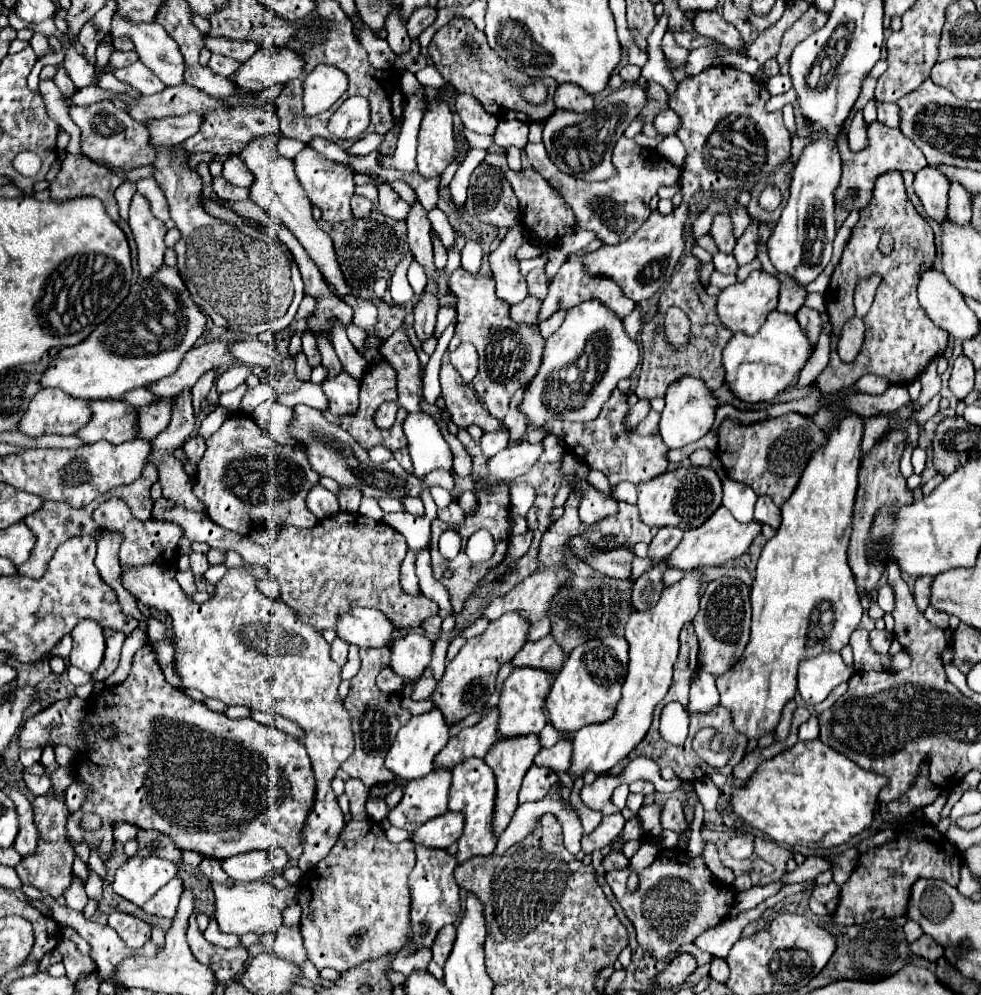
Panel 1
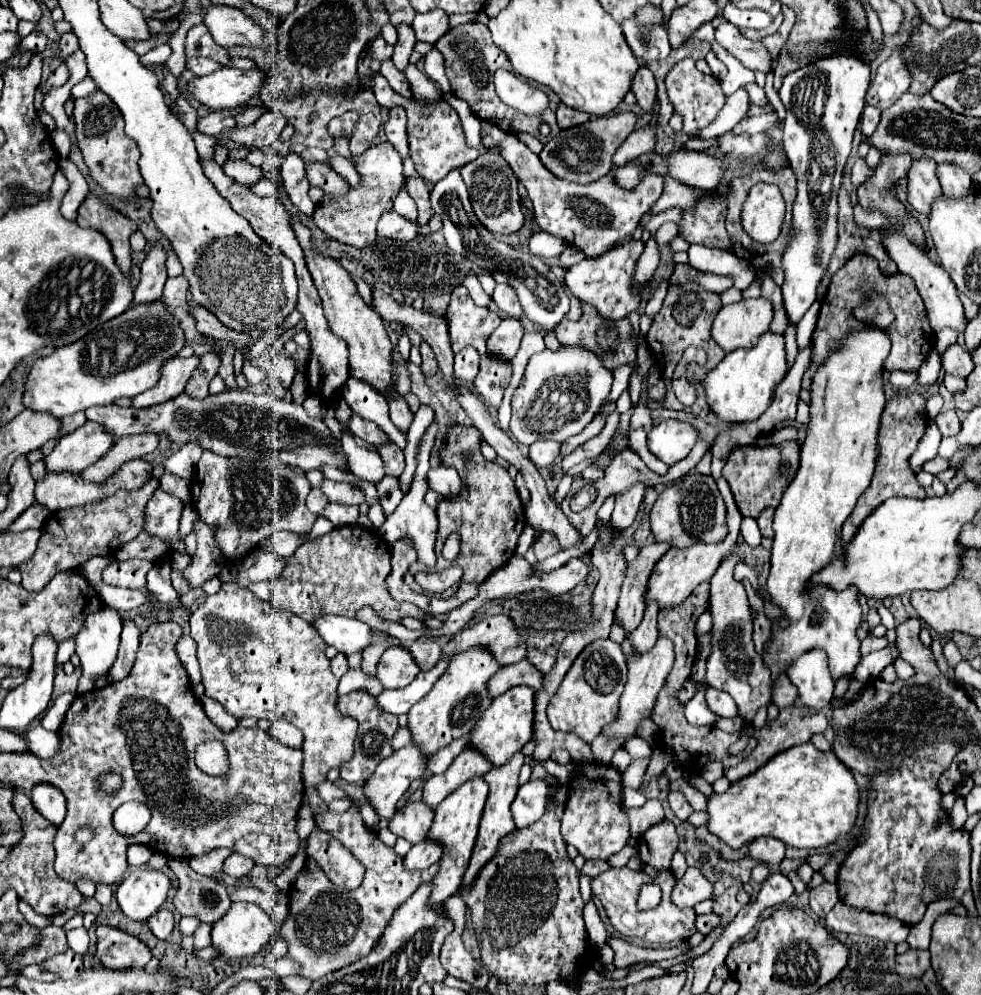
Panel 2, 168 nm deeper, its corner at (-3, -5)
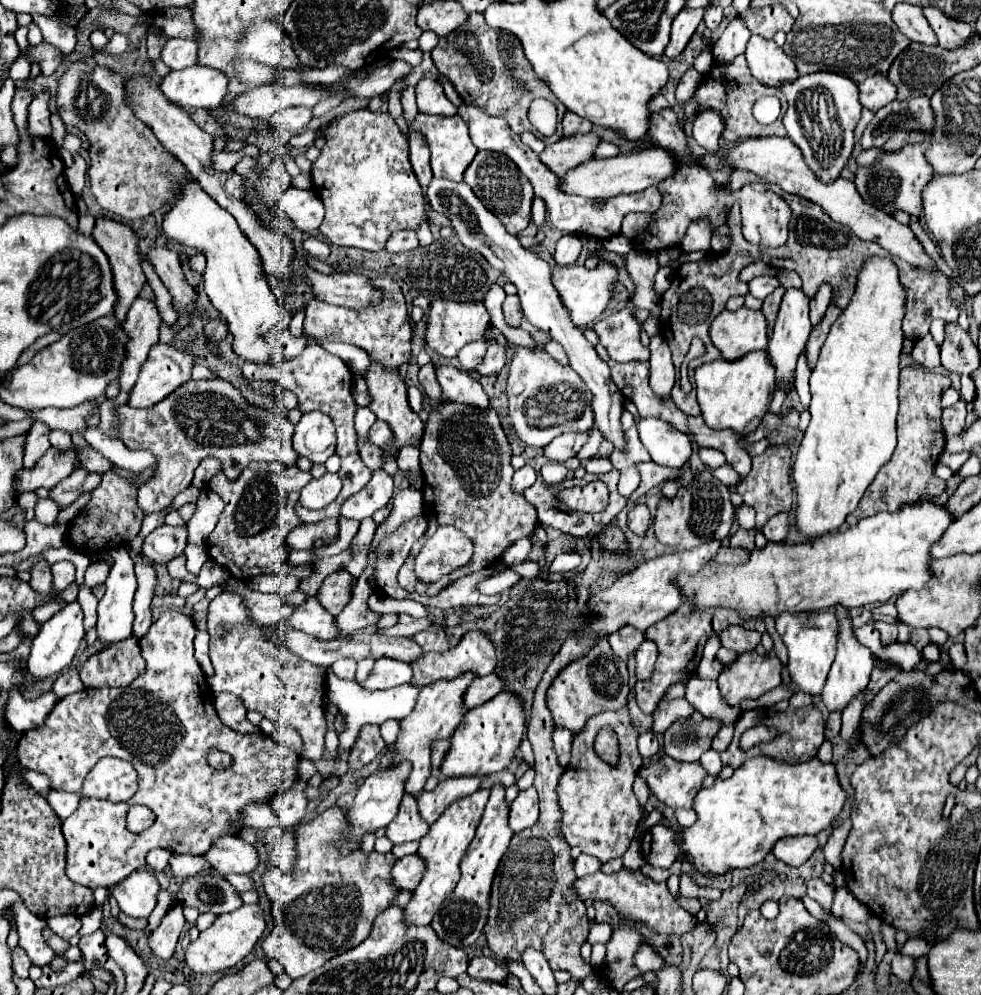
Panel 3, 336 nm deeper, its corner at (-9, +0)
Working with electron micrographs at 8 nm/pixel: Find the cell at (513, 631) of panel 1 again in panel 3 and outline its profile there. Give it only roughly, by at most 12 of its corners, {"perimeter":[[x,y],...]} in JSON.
{"perimeter":[[476,676],[420,690],[400,720],[394,766],[408,760],[410,796],[430,778],[430,742],[450,738]]}

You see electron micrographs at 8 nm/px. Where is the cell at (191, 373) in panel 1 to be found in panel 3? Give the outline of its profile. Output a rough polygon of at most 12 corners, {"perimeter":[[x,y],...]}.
{"perimeter":[[156,344],[130,392],[150,408],[190,380],[194,360]]}

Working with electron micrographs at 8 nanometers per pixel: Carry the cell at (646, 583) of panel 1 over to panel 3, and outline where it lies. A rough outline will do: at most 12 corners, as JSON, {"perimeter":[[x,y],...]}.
{"perimeter":[[648,640],[636,652],[636,680],[650,678],[658,650]]}

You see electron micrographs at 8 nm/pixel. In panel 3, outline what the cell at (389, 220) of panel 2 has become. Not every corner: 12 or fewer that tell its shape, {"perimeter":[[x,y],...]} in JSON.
{"perimeter":[[396,232],[386,250],[390,254],[418,248],[416,232]]}

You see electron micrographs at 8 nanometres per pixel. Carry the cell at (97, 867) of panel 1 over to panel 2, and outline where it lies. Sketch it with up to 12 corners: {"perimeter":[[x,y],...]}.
{"perimeter":[[100,884],[94,898],[103,906],[113,898],[113,887]]}

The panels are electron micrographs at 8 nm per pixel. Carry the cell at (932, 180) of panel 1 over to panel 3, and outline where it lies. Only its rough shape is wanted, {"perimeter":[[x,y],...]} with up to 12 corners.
{"perimeter":[[926,142],[860,166],[862,200],[890,216],[918,216],[934,168]]}

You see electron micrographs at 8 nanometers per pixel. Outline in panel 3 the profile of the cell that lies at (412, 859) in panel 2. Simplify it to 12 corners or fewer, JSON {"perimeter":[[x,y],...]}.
{"perimeter":[[416,854],[396,860],[392,884],[414,890],[422,878]]}

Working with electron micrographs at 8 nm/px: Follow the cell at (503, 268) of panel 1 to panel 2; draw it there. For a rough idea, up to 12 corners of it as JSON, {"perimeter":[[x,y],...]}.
{"perimeter":[[498,283],[492,299],[510,317],[522,317],[516,289]]}

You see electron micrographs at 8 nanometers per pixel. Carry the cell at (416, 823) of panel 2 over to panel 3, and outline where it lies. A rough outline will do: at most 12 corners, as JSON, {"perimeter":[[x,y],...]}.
{"perimeter":[[402,796],[386,826],[392,844],[420,840],[428,832],[412,796]]}

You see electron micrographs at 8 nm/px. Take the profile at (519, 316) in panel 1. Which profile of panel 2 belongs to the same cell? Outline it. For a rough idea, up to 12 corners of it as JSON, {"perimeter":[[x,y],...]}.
{"perimeter":[[504,319],[488,339],[492,355],[512,359],[520,349],[522,321]]}

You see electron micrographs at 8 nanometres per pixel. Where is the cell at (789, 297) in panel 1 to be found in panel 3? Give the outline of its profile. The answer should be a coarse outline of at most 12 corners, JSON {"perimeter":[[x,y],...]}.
{"perimeter":[[782,286],[764,300],[762,312],[768,322],[768,336],[772,332],[780,300],[784,290]]}

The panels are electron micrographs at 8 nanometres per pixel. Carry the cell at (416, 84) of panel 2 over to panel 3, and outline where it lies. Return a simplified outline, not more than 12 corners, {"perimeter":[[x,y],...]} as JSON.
{"perimeter":[[436,80],[416,84],[418,112],[456,114],[456,106],[444,96]]}

